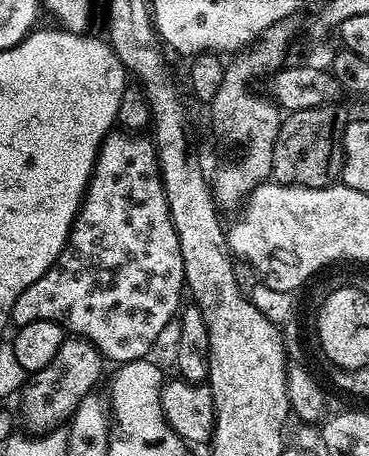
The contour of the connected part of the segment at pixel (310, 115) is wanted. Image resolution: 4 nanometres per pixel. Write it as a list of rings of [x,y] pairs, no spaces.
[[[322,104],[315,108],[292,111],[282,121],[279,136],[273,145],[273,173],[272,181],[281,182],[285,186],[306,186],[307,188],[323,188],[334,185],[341,176],[343,151],[341,149],[341,135],[345,132],[346,115],[341,115],[337,104]]]

